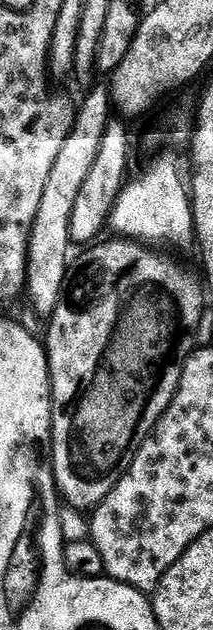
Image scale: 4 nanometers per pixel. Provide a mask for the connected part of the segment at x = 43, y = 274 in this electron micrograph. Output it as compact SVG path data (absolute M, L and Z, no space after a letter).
M108 84L95 86L76 108L76 119L67 142L59 151L59 156L48 176L47 187L43 191L40 210L29 235L28 271L26 290L30 293L33 307L37 314L49 319L60 303L62 285L66 282L69 270L69 247L71 240L69 225L77 194L91 170L97 157L97 151L103 139L103 133L111 120L113 111L111 89Z

